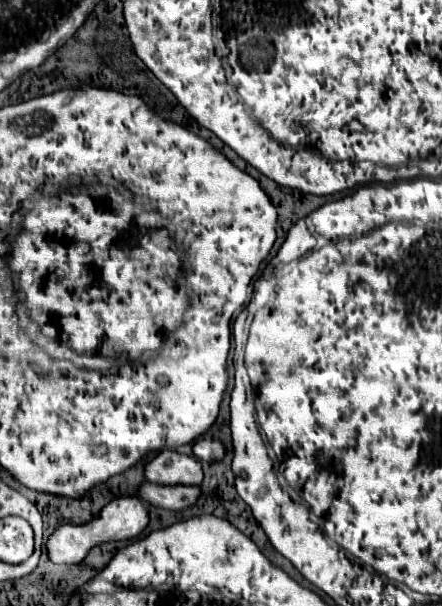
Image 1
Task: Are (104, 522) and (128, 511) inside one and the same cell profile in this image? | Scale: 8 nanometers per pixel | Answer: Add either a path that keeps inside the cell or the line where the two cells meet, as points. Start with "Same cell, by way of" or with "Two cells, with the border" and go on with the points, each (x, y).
Same cell, by way of (117, 519)

